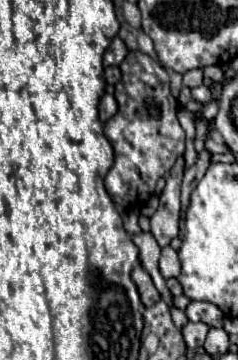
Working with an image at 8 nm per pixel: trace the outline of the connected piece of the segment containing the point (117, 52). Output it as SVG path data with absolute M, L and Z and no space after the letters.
M114 37L112 43L110 43L110 47L104 53L104 65L120 65L122 59L126 57L126 53L128 53L128 49L122 43L122 39L120 37Z

